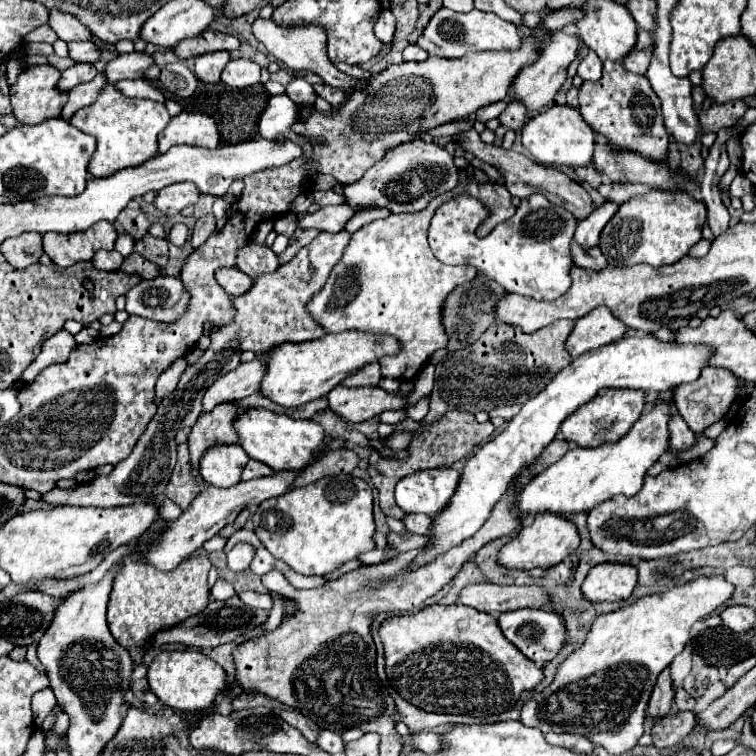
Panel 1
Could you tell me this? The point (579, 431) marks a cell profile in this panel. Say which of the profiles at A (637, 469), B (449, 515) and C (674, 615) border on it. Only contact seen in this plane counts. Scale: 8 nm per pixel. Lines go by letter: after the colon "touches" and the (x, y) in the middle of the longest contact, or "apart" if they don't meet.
A: touches (617, 440)
B: touches (595, 396)
C: apart

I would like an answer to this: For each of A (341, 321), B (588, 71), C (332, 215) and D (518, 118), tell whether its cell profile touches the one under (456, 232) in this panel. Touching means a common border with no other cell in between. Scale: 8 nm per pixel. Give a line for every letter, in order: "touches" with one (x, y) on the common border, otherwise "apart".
A: touches (475, 230)
B: apart
C: apart
D: apart

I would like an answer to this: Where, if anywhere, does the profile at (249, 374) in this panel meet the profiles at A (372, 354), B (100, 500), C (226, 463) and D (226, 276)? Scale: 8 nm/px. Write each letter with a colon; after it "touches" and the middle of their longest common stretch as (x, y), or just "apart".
A: touches (264, 371)
B: touches (213, 382)
C: apart
D: apart

